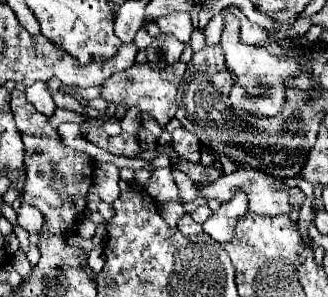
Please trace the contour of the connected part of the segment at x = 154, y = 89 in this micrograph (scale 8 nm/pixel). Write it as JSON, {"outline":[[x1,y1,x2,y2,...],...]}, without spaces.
{"outline":[[144,62,144,64,134,64,122,72,114,72,110,78,106,78,102,82,102,92,100,98,106,100,108,104,124,106,124,110,132,110,136,108,140,114,148,114,150,118,156,120,156,124,160,128,164,128,176,114,178,106,176,106,176,90,178,84,182,80,182,74,186,70,184,62,176,62,176,64,168,64,162,68,154,68,152,64]]}

